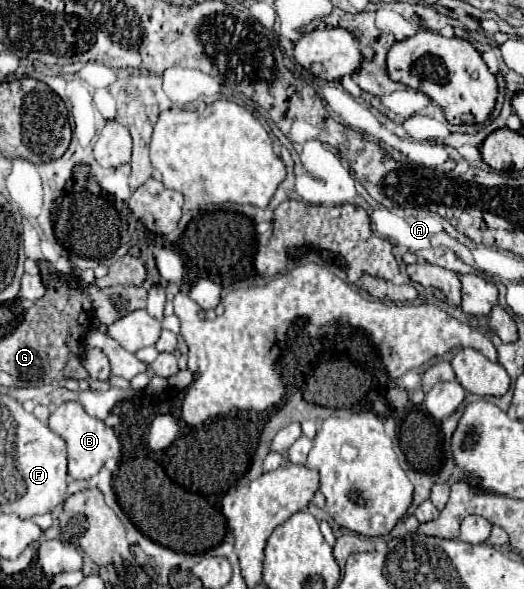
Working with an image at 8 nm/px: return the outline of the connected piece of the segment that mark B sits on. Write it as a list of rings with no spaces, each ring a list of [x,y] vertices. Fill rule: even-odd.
[[[69,401],[59,405],[51,417],[49,417],[49,429],[57,433],[69,447],[69,475],[73,479],[89,479],[99,473],[99,469],[105,465],[107,459],[121,458],[121,443],[111,427],[107,427],[103,421],[89,417],[81,403]]]

